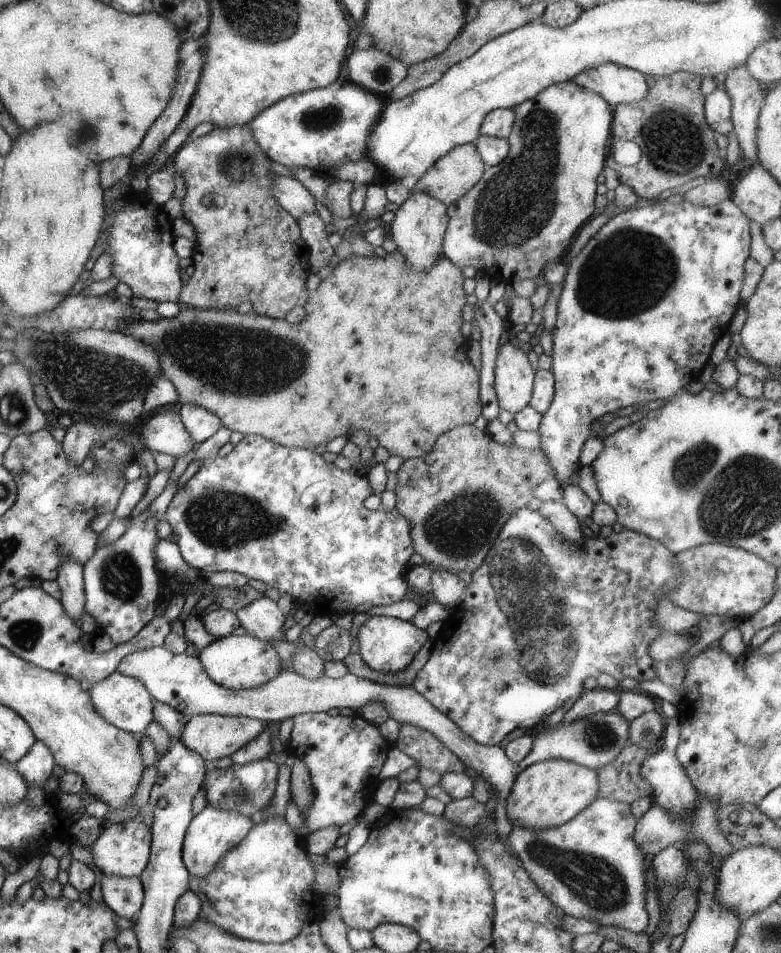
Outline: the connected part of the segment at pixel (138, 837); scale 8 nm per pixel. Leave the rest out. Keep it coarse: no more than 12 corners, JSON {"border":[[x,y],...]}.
{"border":[[138,818],[105,828],[91,844],[99,871],[139,877],[150,828]]}

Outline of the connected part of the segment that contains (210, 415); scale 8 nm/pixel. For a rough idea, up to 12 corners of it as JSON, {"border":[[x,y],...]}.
{"border":[[197,405],[178,414],[193,444],[221,427],[219,418]]}

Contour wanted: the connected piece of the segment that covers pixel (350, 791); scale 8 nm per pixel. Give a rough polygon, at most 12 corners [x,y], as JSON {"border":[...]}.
{"border":[[297,714],[307,834],[361,815],[391,749],[358,715]]}

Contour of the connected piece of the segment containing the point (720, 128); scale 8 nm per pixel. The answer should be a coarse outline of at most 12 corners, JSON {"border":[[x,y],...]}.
{"border":[[716,88],[704,96],[704,116],[716,135],[733,129],[731,98]]}

